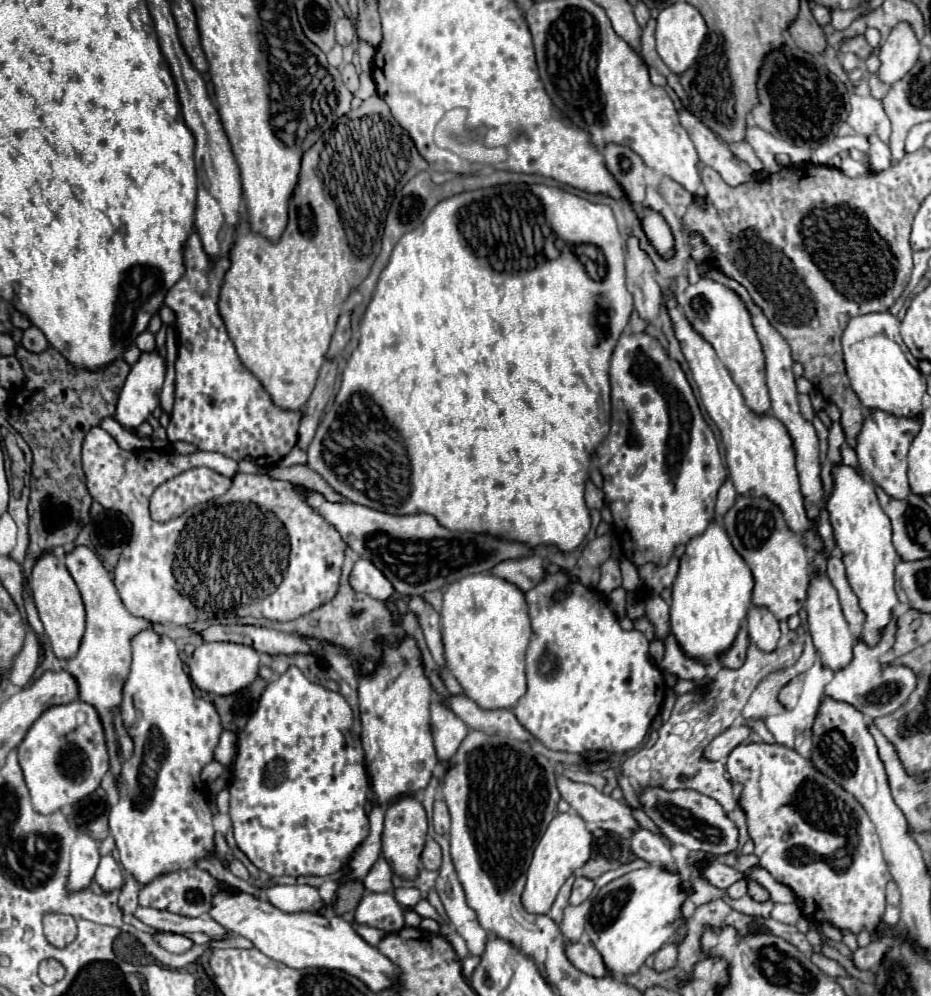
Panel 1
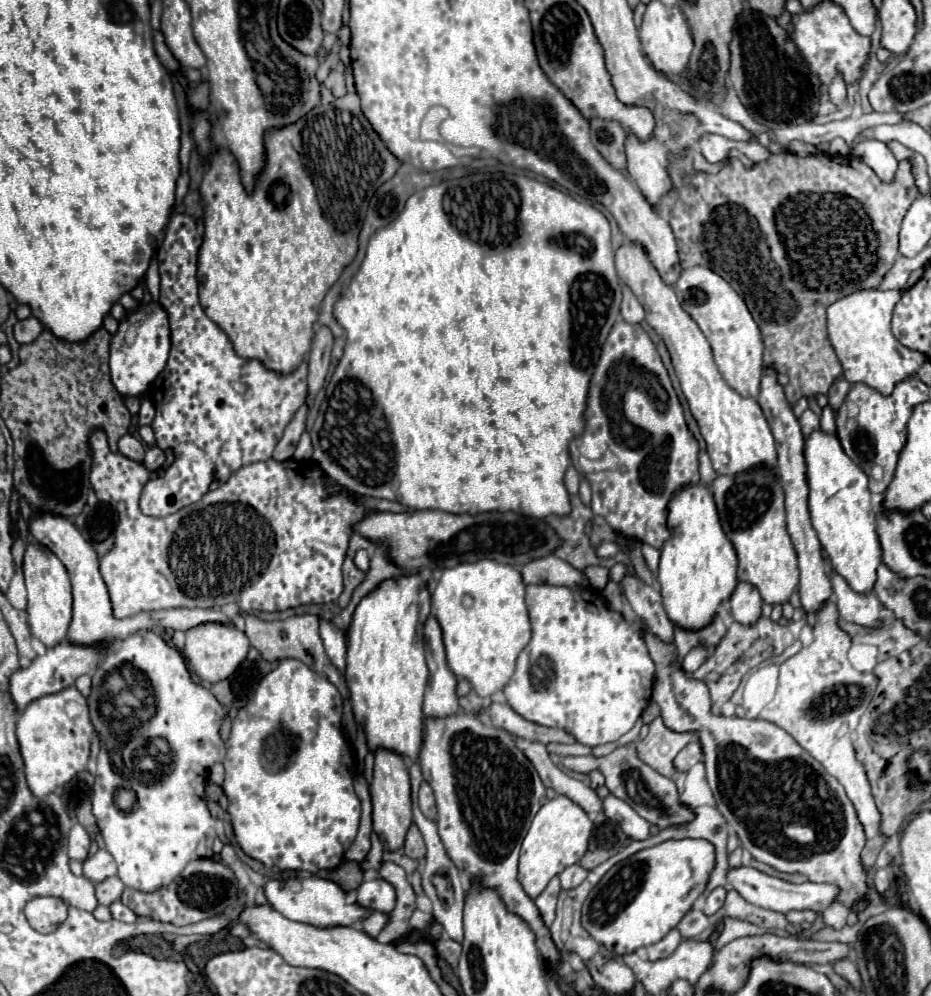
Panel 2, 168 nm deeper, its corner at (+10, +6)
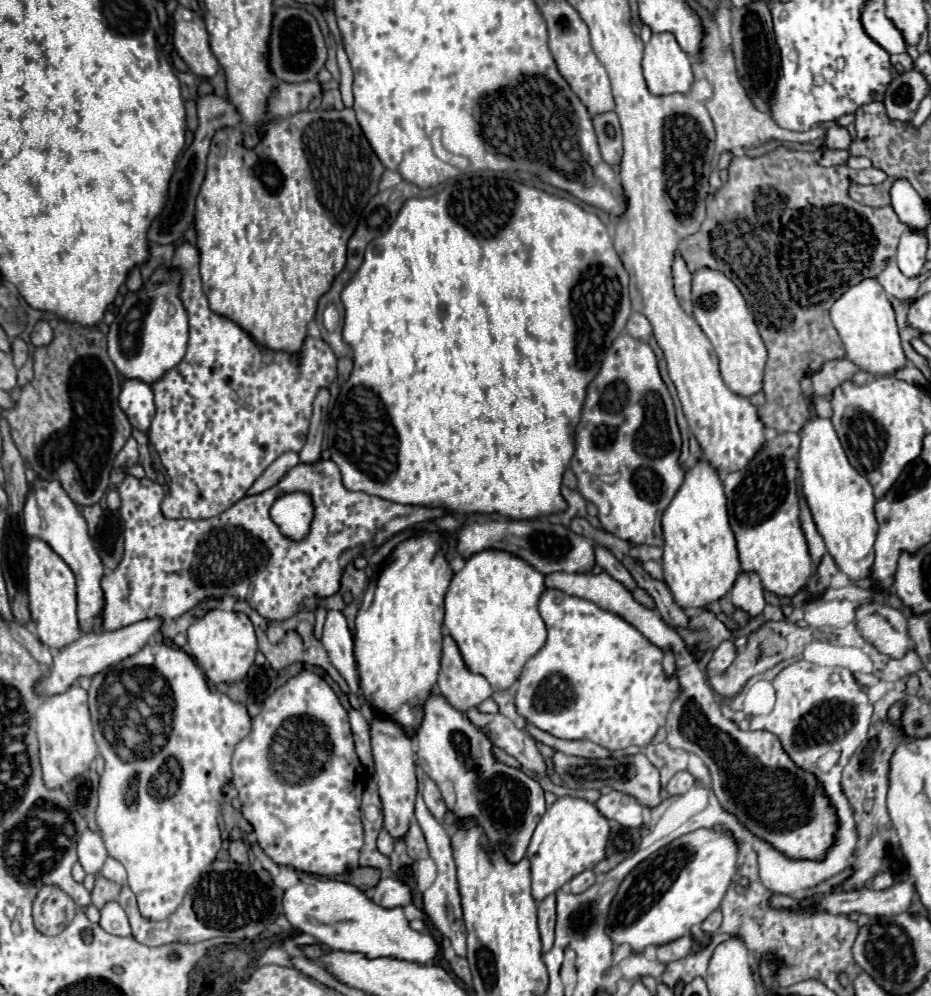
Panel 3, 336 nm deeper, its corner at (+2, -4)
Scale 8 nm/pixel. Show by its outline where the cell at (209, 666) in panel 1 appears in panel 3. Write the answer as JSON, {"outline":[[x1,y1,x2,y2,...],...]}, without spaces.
{"outline":[[206,610,202,618,198,618,188,628,188,644,186,650,196,660,206,678,214,684,220,682,240,682,248,668,254,664,254,656,258,652,256,634,250,618,242,612,224,612,224,610]]}

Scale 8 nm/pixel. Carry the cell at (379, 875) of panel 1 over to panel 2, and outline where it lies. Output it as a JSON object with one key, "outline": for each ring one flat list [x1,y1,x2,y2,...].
{"outline":[[372,834,372,848,368,852,368,856,360,862,360,868,362,870,380,870,380,864,382,864,382,854,384,854,384,846,382,842,378,840,376,834]]}

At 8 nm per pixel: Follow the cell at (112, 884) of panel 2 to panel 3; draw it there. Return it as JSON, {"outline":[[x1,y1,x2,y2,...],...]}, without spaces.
{"outline":[[96,874,96,882,94,882,94,888,92,888,92,892,90,892,92,904,94,904,96,908,102,908,106,902,116,900,118,894,120,894,120,884,104,878,102,874]]}

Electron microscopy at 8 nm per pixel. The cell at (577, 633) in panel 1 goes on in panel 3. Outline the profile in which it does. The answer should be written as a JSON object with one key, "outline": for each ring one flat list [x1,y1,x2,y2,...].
{"outline":[[546,590,542,600,540,600,540,616,542,620,546,622,546,628,548,628,548,640,546,644,538,650,538,654,534,654,522,668,522,674,518,678,518,688,516,688,516,710,520,716,524,716,530,724,534,724,536,728,556,736,556,738,562,738,562,740,592,740,608,750,622,750,622,748,628,748,628,746,646,746,652,742,654,734,658,732,660,726,664,726,666,722,666,716,668,716,668,710,672,706,672,702,678,698,680,694,680,682,676,676,666,676,664,674,664,668,662,668,663,651,654,646,652,642,648,642,632,624,628,624,624,618,620,618,618,614,614,612,608,612,608,610,602,610,600,606,596,606,594,602,590,600,584,600,584,598,574,598,574,596,564,596,560,590]]}

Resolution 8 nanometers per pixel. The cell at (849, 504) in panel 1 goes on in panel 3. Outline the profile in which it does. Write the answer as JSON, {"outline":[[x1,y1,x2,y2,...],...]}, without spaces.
{"outline":[[808,418,798,434,802,436,798,450,802,498,806,500,812,520,834,562,844,574,850,576,850,580,862,582,868,578,874,562,874,540,878,530,878,522,874,518,876,498,872,494,872,486,850,466,828,418]]}

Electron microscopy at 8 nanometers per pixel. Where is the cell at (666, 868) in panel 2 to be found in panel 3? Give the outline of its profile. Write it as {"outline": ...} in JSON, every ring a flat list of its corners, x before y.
{"outline":[[698,828,690,834,676,838,674,842,660,848,644,862,640,862,620,884,618,894,610,908,606,934,616,944,630,944,634,952,642,952,650,944,662,946,688,934,692,926,702,924,702,920,706,920,714,910,720,908,720,902,726,896,726,890,730,888,738,872,738,854,740,854,740,844,734,840,732,832,726,830]]}

